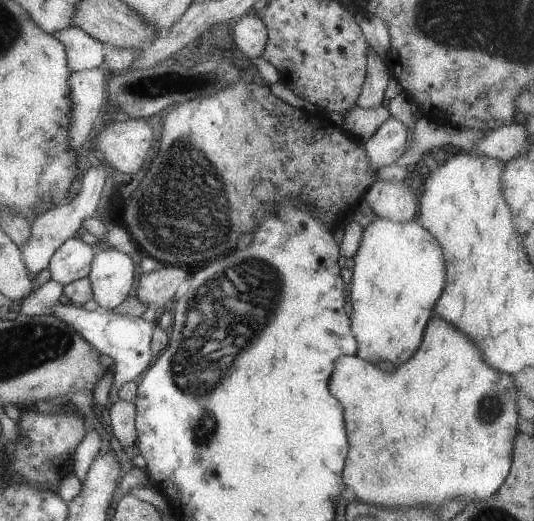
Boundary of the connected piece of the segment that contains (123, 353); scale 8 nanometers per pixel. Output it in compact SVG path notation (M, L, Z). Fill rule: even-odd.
M52 304L50 314L72 326L91 348L101 355L110 356L114 360L111 366L112 381L115 386L121 386L127 381L145 372L150 365L152 352L150 340L157 321L145 321L141 317L118 315L113 311L87 311L73 304Z

